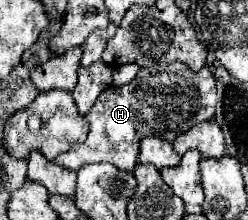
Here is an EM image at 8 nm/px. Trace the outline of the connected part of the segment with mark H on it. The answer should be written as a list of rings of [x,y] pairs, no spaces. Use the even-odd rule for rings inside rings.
[[[164,63],[142,67],[134,81],[122,87],[108,87],[90,109],[90,133],[86,141],[60,153],[54,163],[78,171],[88,163],[112,163],[122,171],[132,171],[138,159],[140,139],[152,135],[164,141],[174,141],[190,127],[214,117],[216,109],[216,81],[208,67],[200,71],[188,69],[184,63]]]

